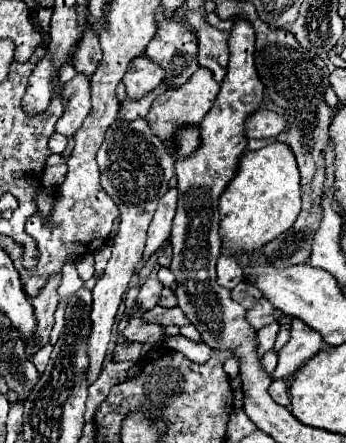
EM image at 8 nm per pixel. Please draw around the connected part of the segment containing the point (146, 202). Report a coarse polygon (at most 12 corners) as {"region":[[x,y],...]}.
{"region":[[147,119],[113,121],[101,187],[121,223],[93,287],[87,379],[143,257],[175,159]]}

